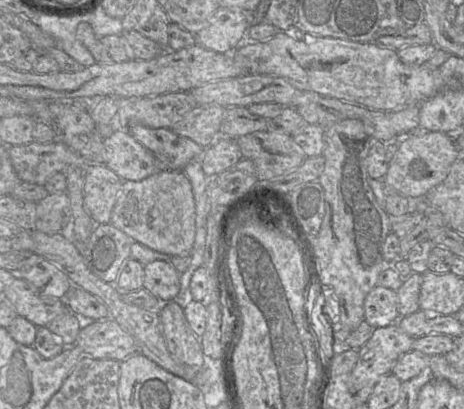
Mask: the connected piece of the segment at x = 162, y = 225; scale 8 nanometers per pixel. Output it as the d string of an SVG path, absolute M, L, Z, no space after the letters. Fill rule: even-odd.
M161 170L141 181L123 181L110 223L160 253L191 255L196 237L196 205L190 180L183 170Z

